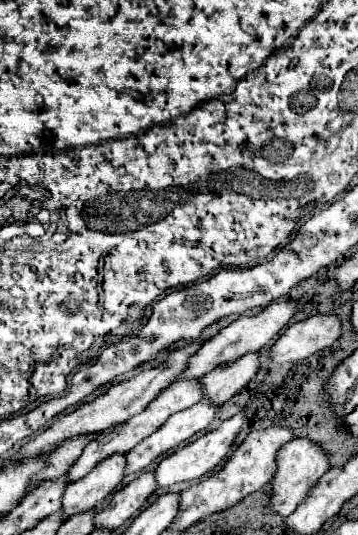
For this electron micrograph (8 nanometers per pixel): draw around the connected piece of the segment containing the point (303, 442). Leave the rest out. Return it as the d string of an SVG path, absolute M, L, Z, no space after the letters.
M292 439L286 445L282 445L282 449L278 451L276 457L276 473L272 477L272 497L270 497L270 505L264 511L272 511L280 517L288 517L306 497L306 493L310 491L310 487L328 471L328 457L326 453L322 453L322 449L318 449L316 443L308 441L308 439Z

